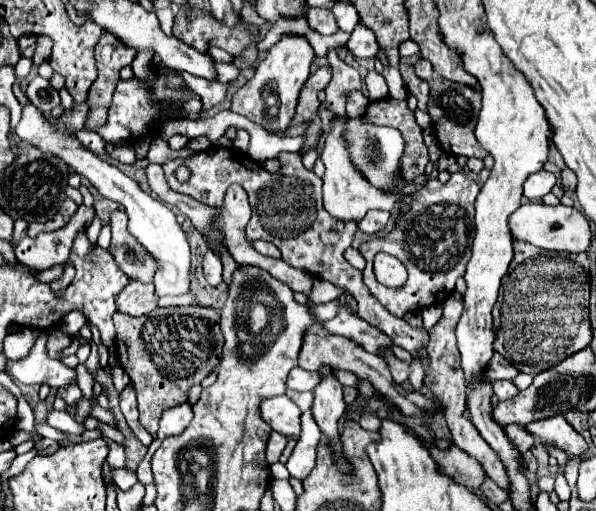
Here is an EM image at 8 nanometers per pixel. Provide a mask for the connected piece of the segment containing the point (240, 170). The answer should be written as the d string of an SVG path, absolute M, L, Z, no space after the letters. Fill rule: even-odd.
M210 146L208 150L198 152L186 160L184 166L190 168L192 174L190 174L190 180L186 180L182 184L176 178L176 170L182 166L182 160L168 162L162 168L166 174L166 182L172 190L188 194L194 200L208 204L208 206L222 204L222 188L228 188L230 184L240 184L248 192L248 198L252 204L252 220L246 226L246 234L248 234L250 242L256 238L270 240L278 246L278 250L282 252L282 260L288 266L300 268L300 270L310 270L310 274L314 278L328 280L328 282L348 290L358 300L358 316L362 320L366 320L368 324L372 324L374 328L378 328L380 332L384 332L386 336L390 336L392 344L402 346L410 354L414 354L416 348L422 346L420 356L422 356L422 364L426 368L428 332L424 328L416 330L416 328L408 326L402 318L390 316L390 312L386 312L386 308L382 308L382 304L378 304L378 300L374 300L374 296L370 296L370 292L366 292L366 286L362 284L362 272L356 270L354 266L350 266L348 260L344 258L344 250L350 246L350 242L354 238L356 224L334 220L322 208L322 180L314 172L310 172L302 166L302 160L298 154L282 152L278 158L282 162L282 170L278 174L270 174L258 162L254 162L248 154L244 154L236 148Z

